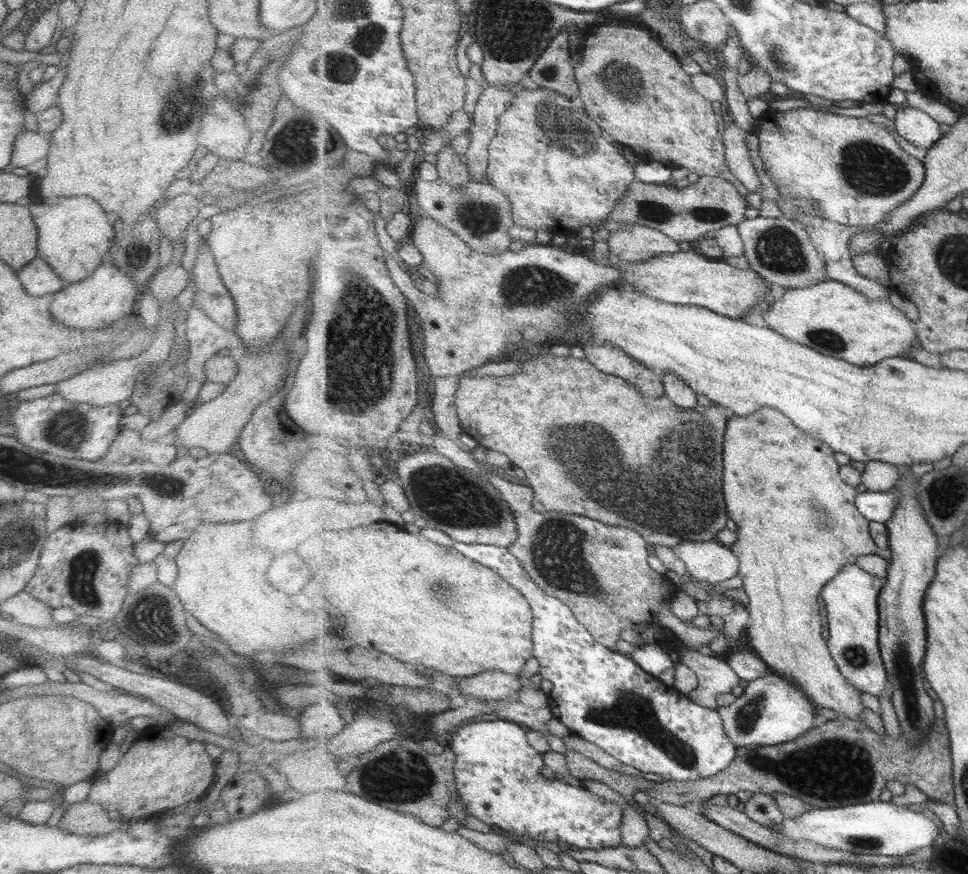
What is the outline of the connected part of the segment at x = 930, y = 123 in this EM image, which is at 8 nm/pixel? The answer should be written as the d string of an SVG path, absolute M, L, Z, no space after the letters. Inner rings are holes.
M903 104L902 107L893 120L895 131L911 144L922 149L930 149L943 134L939 122L933 120L929 114L909 107L908 104Z

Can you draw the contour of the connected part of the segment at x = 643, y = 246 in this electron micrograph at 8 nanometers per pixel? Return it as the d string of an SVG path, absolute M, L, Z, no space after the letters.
M623 224L620 230L611 234L607 244L609 252L630 263L680 251L676 240L643 224Z

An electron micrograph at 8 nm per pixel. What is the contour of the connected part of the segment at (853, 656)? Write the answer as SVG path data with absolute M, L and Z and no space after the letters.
M857 564L844 566L820 597L828 618L828 645L845 678L863 693L878 698L890 692L888 673L880 651L880 590L885 580Z

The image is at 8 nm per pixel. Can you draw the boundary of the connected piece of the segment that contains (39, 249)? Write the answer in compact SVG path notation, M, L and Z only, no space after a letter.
M59 196L53 201L47 201L47 205L51 206L49 212L32 218L37 229L36 256L41 257L61 280L68 284L79 282L87 278L107 258L107 252L114 239L113 227L105 218L105 212L99 208L99 204L88 196Z

